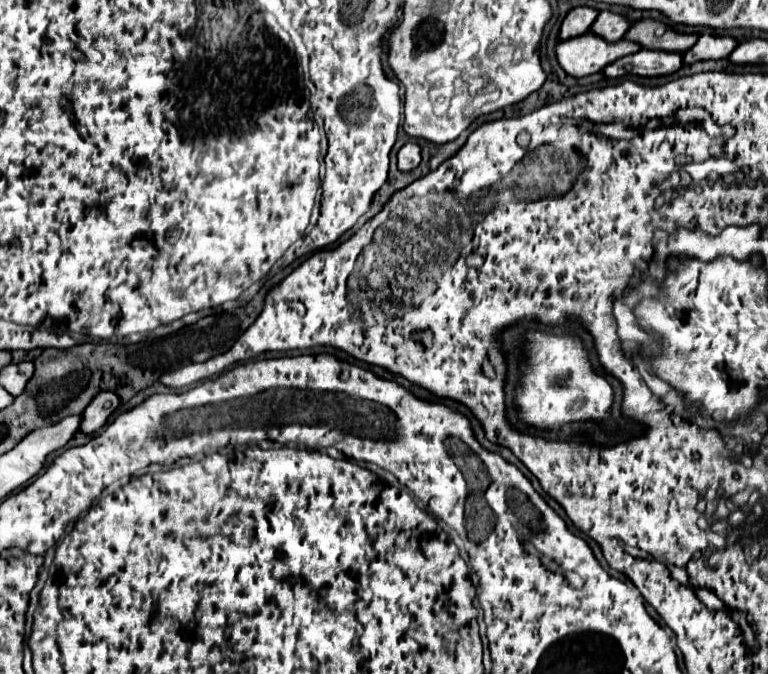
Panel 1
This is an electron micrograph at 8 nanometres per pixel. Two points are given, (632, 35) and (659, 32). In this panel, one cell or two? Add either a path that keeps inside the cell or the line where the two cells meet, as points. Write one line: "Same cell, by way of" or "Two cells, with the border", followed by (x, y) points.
Same cell, by way of (658, 25)

